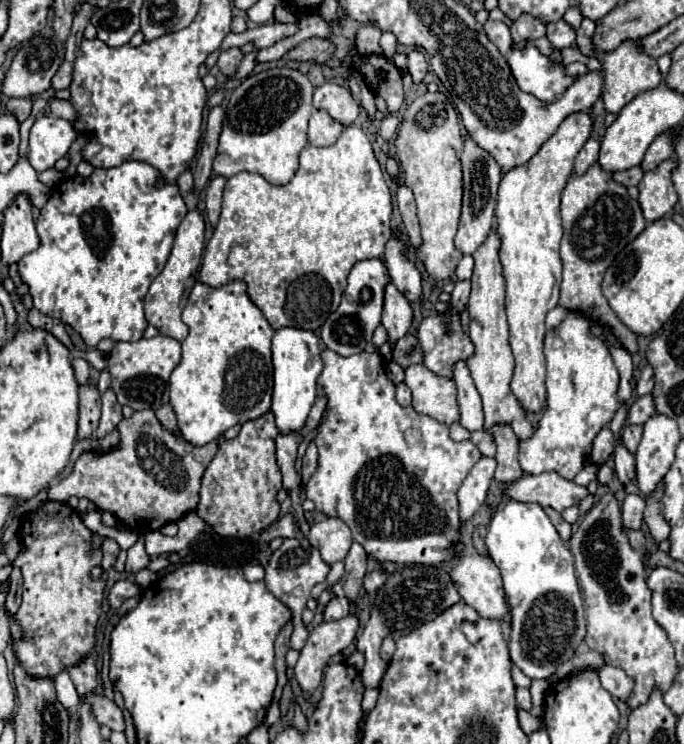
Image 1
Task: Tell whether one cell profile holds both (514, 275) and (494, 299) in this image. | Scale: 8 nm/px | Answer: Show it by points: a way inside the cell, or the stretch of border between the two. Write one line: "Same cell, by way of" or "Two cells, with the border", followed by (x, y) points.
Two cells, with the border (495, 227), (502, 243), (499, 259), (502, 263), (505, 280), (505, 311), (507, 323), (509, 324), (509, 343), (515, 360), (513, 377)

